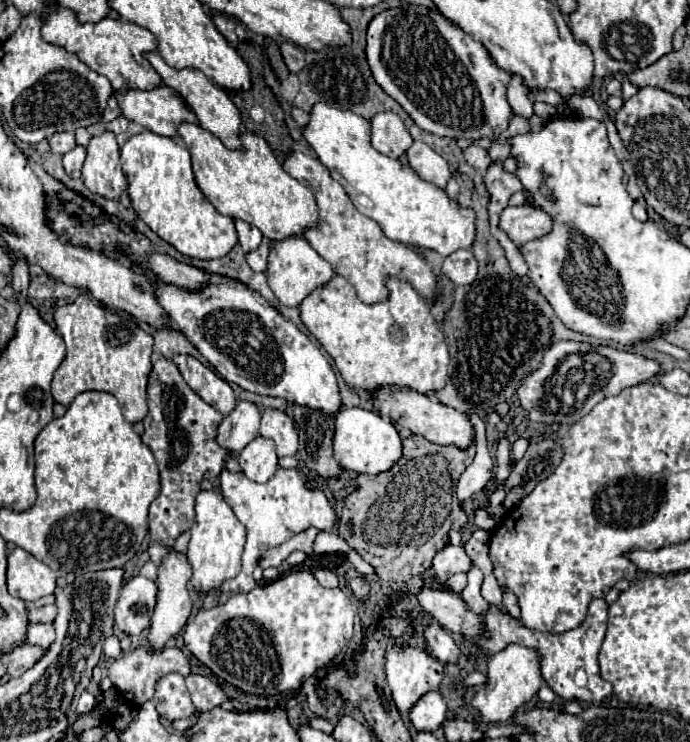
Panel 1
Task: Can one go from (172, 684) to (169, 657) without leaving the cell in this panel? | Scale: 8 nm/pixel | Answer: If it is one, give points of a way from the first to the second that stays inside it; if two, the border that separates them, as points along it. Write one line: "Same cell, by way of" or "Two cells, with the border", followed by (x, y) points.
Two cells, with the border (151, 701), (156, 692), (155, 687), (157, 681), (159, 681), (161, 677), (173, 673), (178, 673), (179, 675), (185, 677)

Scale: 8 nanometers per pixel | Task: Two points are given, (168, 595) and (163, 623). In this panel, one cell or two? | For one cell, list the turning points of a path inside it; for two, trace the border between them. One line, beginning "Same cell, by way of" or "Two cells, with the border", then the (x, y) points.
Same cell, by way of (168, 610)

